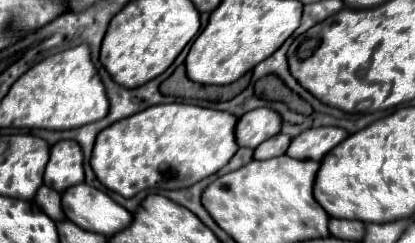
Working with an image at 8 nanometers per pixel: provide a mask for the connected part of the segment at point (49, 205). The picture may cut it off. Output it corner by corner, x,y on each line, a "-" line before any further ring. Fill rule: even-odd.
42,186
36,192
34,200
36,200
36,204
40,204
40,208
44,208
44,212
48,212
48,216
52,216
52,220
62,220
64,218
60,192
56,192
56,190
48,188
48,186

